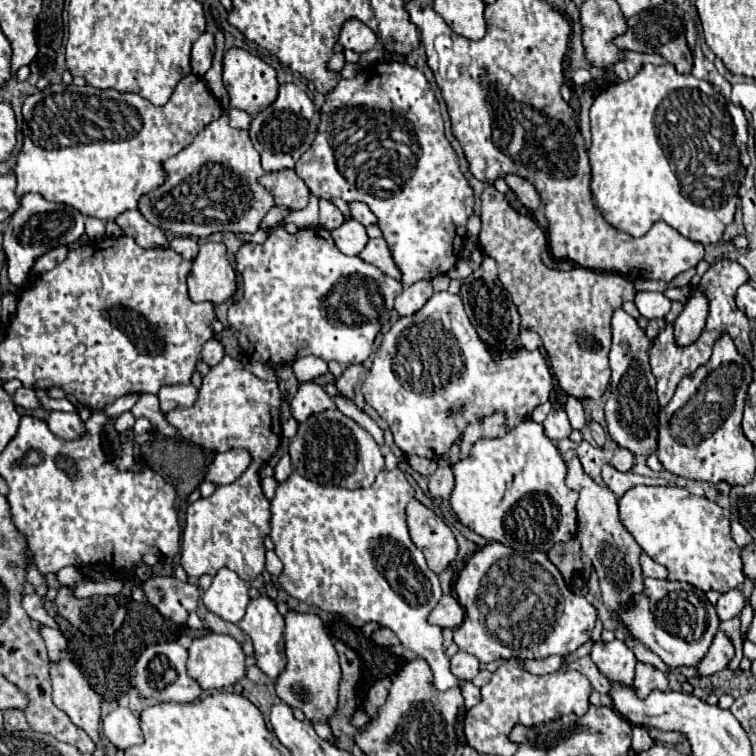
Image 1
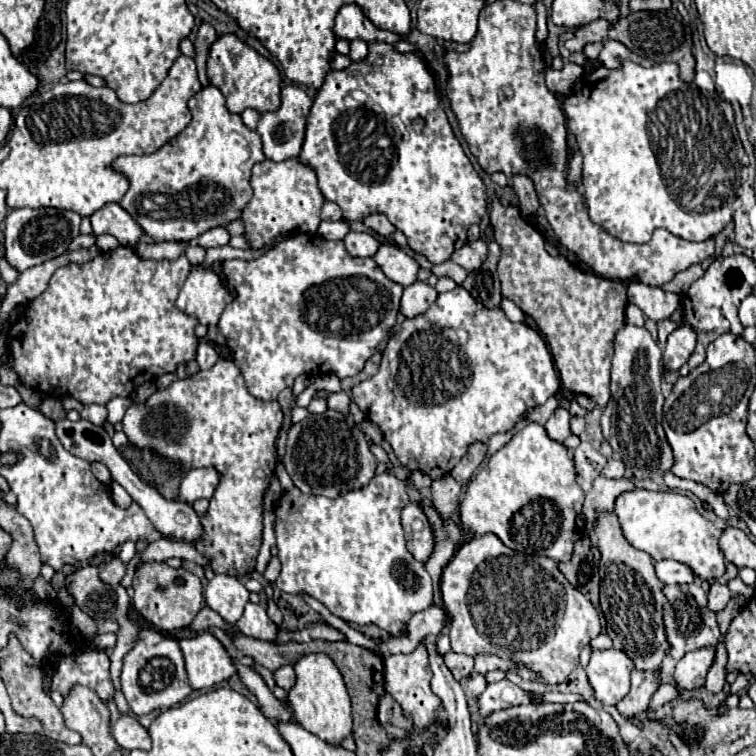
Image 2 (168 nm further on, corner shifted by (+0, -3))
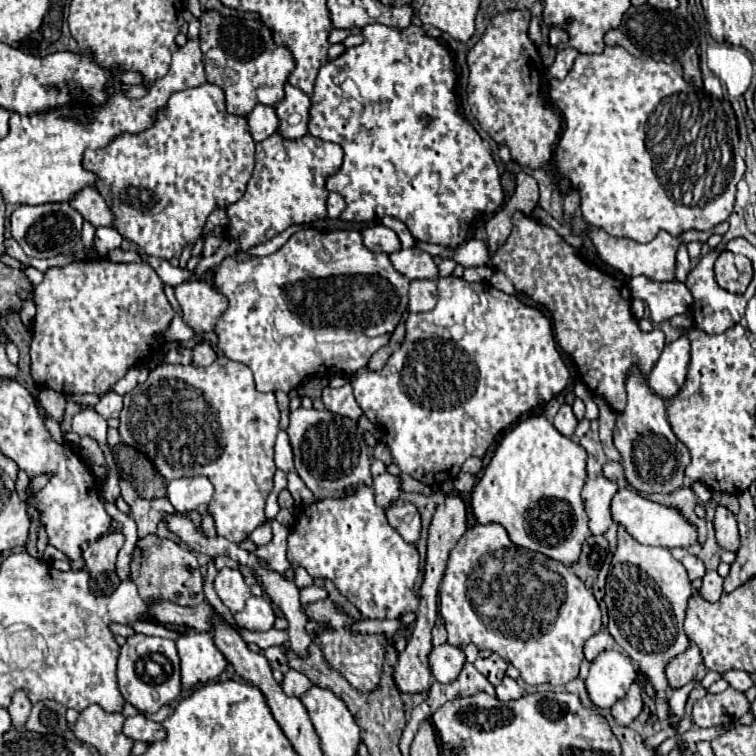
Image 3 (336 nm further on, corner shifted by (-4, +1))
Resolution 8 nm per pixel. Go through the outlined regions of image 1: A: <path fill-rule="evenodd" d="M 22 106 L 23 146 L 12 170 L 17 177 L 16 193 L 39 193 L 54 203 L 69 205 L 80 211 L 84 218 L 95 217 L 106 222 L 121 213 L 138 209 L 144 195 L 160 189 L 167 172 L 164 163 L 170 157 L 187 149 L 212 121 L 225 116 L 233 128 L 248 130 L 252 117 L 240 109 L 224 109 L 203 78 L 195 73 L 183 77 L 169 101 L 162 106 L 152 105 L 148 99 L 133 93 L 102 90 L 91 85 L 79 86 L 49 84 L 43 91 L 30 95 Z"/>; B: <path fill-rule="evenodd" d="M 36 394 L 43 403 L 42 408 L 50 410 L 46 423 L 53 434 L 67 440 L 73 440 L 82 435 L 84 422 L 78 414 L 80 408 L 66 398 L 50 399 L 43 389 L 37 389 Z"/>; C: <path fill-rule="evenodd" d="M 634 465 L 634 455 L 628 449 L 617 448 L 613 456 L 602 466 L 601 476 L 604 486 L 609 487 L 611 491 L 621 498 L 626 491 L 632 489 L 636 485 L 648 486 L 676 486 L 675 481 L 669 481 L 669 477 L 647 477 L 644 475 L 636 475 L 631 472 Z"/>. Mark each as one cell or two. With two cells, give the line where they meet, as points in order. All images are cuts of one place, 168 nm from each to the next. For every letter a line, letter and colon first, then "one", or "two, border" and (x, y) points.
A: one
B: two, border (50, 410), (65, 410), (77, 414)
C: two, border (608, 459), (619, 470), (630, 471)

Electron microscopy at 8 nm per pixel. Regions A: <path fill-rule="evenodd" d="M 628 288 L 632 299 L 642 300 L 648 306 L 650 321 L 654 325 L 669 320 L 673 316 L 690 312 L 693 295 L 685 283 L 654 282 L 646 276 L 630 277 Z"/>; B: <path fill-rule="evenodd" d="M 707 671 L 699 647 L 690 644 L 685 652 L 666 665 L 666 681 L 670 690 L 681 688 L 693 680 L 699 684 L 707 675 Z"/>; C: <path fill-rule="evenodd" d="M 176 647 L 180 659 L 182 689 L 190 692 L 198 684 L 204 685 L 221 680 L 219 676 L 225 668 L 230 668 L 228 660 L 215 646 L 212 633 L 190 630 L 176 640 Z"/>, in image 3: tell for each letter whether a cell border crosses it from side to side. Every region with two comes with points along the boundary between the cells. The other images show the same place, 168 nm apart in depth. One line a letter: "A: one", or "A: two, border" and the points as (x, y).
A: one
B: one
C: one

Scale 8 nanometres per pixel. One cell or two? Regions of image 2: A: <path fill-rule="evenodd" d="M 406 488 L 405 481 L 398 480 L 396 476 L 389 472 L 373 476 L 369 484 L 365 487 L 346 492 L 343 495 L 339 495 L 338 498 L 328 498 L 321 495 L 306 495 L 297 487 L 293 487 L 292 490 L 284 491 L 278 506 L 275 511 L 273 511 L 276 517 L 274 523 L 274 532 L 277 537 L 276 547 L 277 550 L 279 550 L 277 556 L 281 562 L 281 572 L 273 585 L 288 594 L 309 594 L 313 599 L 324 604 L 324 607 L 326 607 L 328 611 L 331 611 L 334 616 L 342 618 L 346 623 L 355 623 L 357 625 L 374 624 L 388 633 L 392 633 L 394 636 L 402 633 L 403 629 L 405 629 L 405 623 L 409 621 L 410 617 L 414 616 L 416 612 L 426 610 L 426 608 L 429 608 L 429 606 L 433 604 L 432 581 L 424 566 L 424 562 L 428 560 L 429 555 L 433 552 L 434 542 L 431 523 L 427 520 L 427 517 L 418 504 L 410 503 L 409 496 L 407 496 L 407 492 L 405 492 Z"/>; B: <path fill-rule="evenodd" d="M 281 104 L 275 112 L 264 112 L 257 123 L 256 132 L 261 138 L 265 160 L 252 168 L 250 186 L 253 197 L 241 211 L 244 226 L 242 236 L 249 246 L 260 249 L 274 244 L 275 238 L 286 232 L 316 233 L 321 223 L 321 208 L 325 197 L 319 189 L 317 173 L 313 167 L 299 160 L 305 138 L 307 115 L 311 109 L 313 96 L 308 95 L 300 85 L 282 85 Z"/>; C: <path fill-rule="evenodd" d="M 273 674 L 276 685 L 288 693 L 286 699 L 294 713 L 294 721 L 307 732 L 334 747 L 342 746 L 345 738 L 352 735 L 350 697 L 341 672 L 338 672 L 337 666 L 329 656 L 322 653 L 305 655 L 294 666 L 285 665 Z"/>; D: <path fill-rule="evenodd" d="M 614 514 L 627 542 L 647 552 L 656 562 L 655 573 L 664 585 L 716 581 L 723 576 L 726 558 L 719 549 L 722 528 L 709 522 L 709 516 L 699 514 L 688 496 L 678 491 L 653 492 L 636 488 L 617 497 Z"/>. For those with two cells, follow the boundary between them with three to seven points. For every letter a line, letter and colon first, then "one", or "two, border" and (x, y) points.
A: two, border (409, 502), (400, 511), (400, 525), (403, 530), (406, 549), (423, 563)
B: two, border (266, 156), (268, 159), (278, 162), (293, 156), (297, 157)
C: two, border (294, 666), (296, 679), (288, 692)
D: two, border (656, 562), (665, 558), (683, 561), (699, 581)

